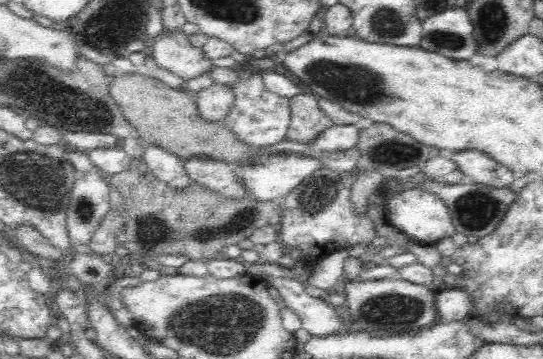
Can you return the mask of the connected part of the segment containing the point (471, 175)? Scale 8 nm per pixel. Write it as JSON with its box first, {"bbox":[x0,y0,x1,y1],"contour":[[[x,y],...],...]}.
{"bbox":[453,150,514,189],"contour":[[[464,150],[453,154],[454,164],[457,166],[466,182],[482,187],[502,189],[512,184],[514,176],[505,166],[496,164],[481,152]]]}

